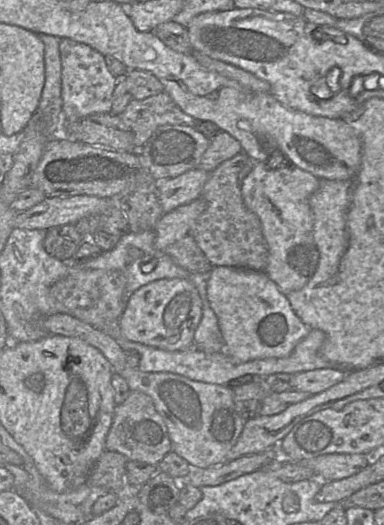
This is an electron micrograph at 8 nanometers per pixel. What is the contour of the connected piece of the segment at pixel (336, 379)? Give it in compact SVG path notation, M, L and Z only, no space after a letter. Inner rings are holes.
M333 368L314 369L292 374L293 390L291 391L302 391L314 395L340 383L346 375L346 371Z

